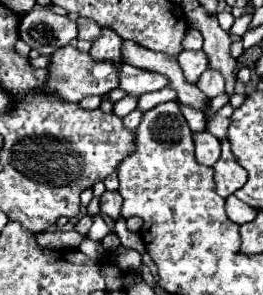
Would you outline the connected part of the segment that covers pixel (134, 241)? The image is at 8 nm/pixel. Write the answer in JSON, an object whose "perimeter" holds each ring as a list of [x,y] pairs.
{"perimeter":[[[123,217],[115,221],[114,233],[118,235],[121,244],[126,248],[135,249],[141,256],[145,251],[145,245],[138,233],[130,232],[126,227],[126,222]]]}

